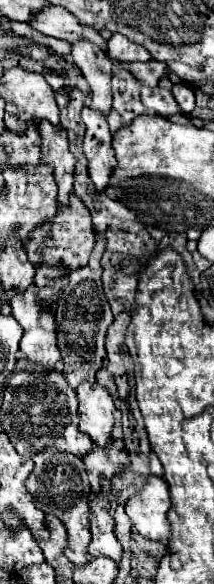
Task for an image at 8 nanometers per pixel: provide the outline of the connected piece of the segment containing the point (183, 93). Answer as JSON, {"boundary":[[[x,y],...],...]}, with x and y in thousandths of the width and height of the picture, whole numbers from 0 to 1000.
{"boundary":[[[808,146],[799,159],[827,170],[827,180],[836,180],[846,193],[893,193],[911,187],[911,163],[874,146]]]}

